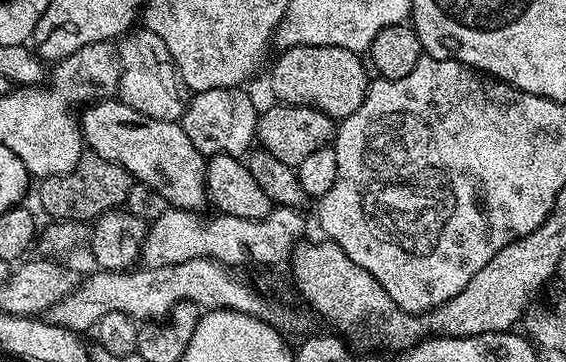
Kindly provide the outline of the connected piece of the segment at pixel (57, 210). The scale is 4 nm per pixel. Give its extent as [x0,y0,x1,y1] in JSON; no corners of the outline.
[41,153,132,223]

